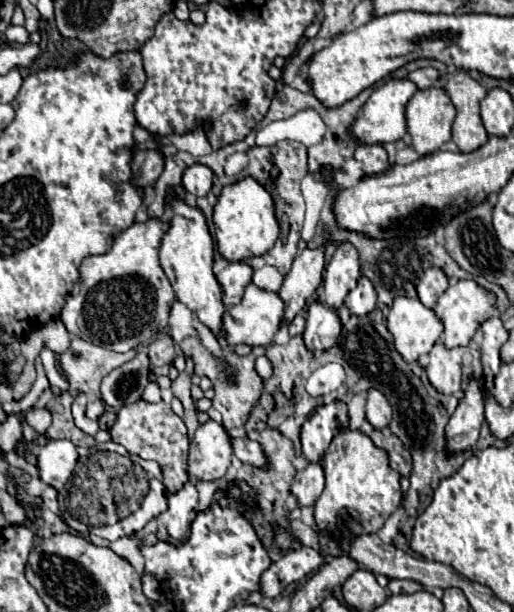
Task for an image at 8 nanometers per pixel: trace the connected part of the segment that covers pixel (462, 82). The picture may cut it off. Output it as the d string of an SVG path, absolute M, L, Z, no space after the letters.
M453 71L447 77L449 81L443 89L457 109L457 117L453 123L453 141L463 153L471 153L485 145L489 139L479 117L479 103L487 95L487 89L459 71Z

